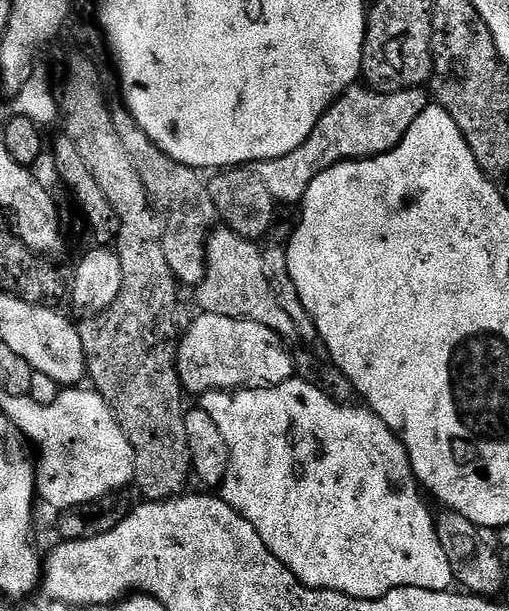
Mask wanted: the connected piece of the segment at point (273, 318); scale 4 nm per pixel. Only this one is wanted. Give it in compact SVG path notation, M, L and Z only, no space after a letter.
M224 227L214 228L209 234L209 243L205 247L205 278L201 285L196 286L197 309L211 315L227 315L240 321L254 321L271 331L275 331L286 343L293 343L297 337L297 321L281 306L279 298L273 294L269 286L269 277L265 274L265 257L261 254L262 246L256 241L248 241Z

